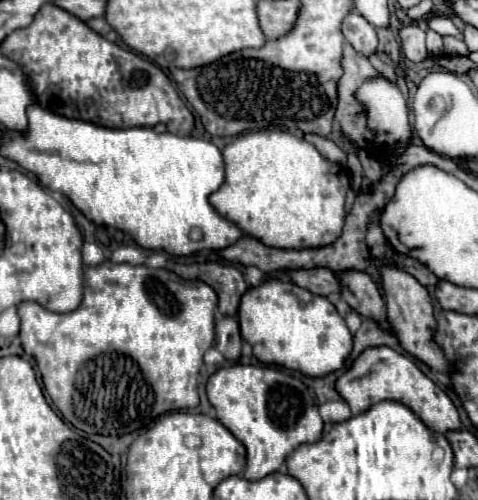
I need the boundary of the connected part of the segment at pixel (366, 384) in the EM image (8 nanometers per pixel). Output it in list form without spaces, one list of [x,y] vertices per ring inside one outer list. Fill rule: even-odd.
[[[390,347],[366,349],[336,381],[336,391],[346,399],[354,415],[366,411],[374,403],[390,399],[408,405],[408,409],[412,409],[412,413],[416,413],[416,417],[420,417],[420,421],[424,421],[424,425],[428,425],[428,429],[432,429],[434,433],[456,431],[462,427],[458,411],[450,397],[440,387],[436,387],[406,355],[400,355]]]

